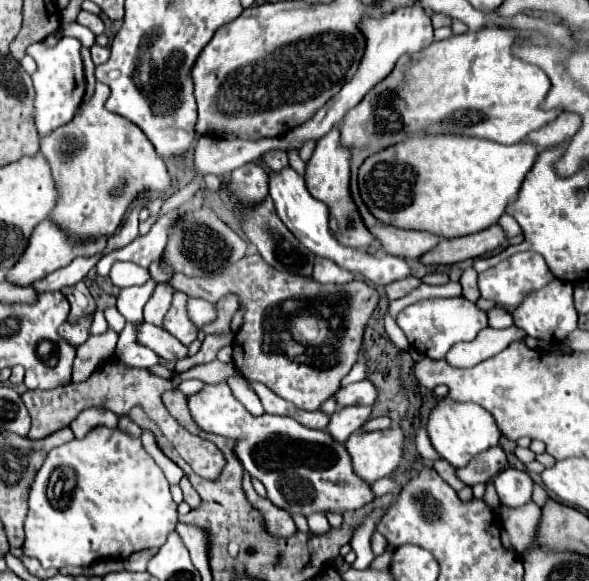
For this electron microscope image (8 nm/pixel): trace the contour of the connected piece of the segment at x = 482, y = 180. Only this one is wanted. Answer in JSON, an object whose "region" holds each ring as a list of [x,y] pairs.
{"region":[[[417,135],[365,159],[359,169],[359,191],[369,211],[387,225],[429,231],[447,239],[471,235],[495,225],[501,219],[507,205],[517,197],[537,155],[539,149],[533,143],[499,145],[489,139],[469,135]]]}

